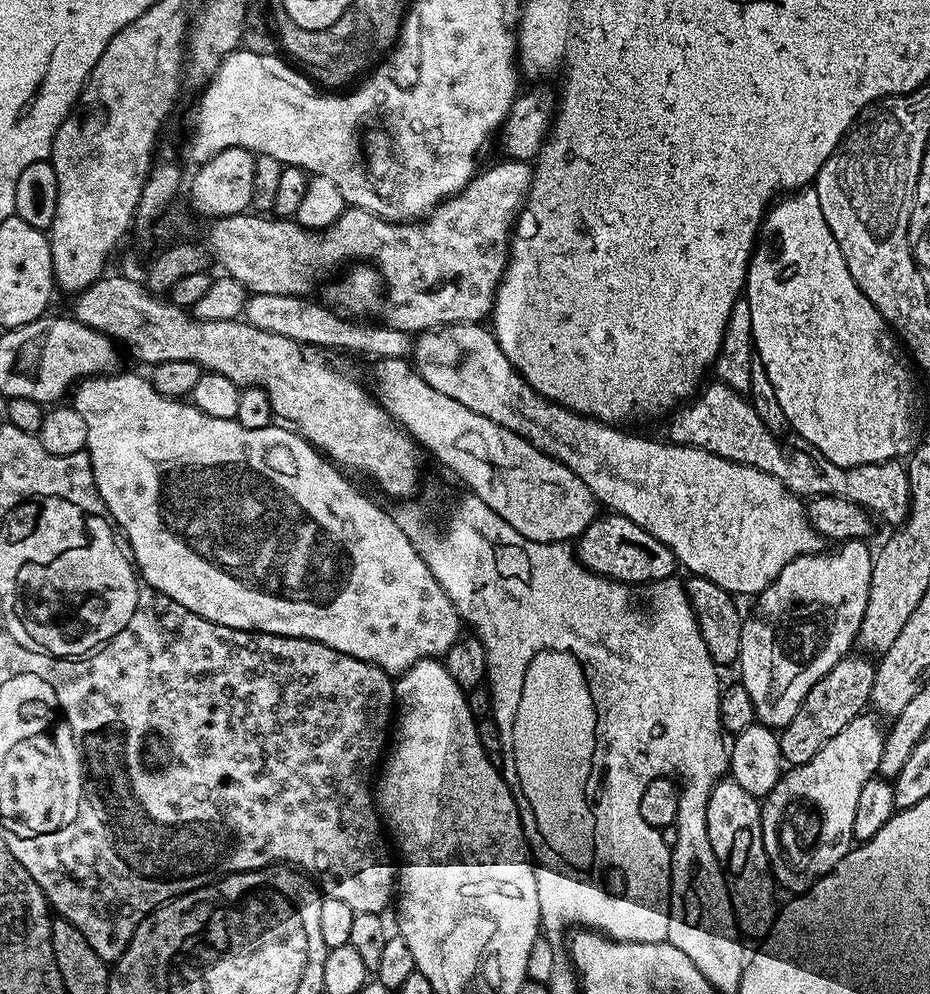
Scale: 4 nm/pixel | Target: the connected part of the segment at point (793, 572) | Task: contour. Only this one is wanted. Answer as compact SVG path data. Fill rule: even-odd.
M863 539L846 540L831 552L825 550L818 552L814 556L796 556L782 570L782 574L778 574L778 578L770 585L765 592L759 593L756 605L752 608L752 613L747 613L744 625L742 626L742 650L740 651L740 659L738 661L738 669L740 668L739 683L750 696L750 702L753 703L755 719L766 727L779 730L784 728L790 722L790 718L794 718L794 714L798 714L798 706L802 706L802 698L806 698L806 694L810 694L810 686L814 686L814 682L818 682L826 675L842 657L849 655L853 651L854 645L857 643L859 627L862 626L863 616L866 614L867 598L870 596L871 584L871 568L874 557L873 549L868 549Z

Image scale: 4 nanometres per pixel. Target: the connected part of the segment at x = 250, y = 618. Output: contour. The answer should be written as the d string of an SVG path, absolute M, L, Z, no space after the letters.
M122 372L101 374L79 381L74 388L74 406L86 421L86 451L92 463L98 494L108 508L108 515L128 541L132 558L136 561L136 569L140 571L140 579L148 583L155 592L160 592L166 598L178 602L178 606L186 606L186 610L215 624L247 632L265 632L275 636L313 640L342 654L350 654L354 658L370 662L389 674L402 673L419 660L442 658L450 650L450 646L454 646L454 642L461 639L462 621L454 602L450 602L446 590L438 586L438 578L430 574L418 550L410 546L410 538L402 534L402 526L398 526L395 515L391 511L383 512L370 497L363 496L348 481L351 479L327 456L313 448L299 432L288 426L246 430L246 426L242 426L236 419L210 418L210 414L198 410L187 399L169 400L167 396L158 394L151 379L144 377L143 380L132 372Z

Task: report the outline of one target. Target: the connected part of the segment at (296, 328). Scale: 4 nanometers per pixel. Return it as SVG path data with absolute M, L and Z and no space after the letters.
M252 294L247 297L242 316L258 330L297 340L299 344L316 350L341 348L344 352L361 352L364 356L372 356L371 358L404 358L411 353L414 340L409 333L387 326L375 328L372 324L354 324L350 321L352 319L345 318L331 307L321 304L315 304L308 296Z

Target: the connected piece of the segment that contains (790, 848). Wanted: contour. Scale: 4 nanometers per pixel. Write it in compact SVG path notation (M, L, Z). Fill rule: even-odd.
M875 715L854 718L810 762L789 767L760 805L762 838L773 877L788 876L792 894L808 891L854 847L854 810L864 783L880 771L885 729Z

